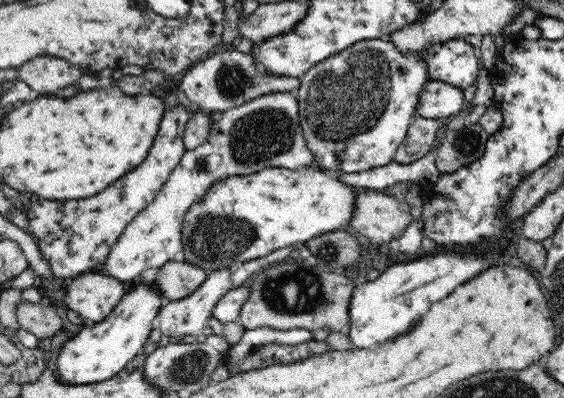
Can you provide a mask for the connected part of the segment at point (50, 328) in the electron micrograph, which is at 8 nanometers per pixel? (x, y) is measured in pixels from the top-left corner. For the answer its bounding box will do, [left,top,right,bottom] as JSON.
[16,303,66,338]

